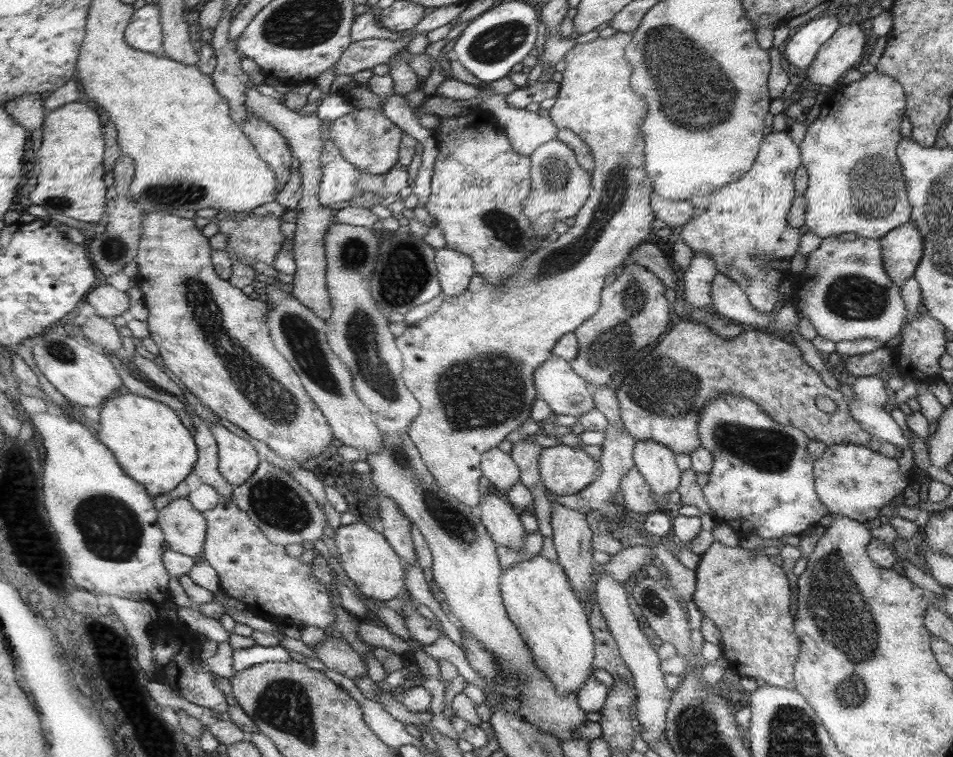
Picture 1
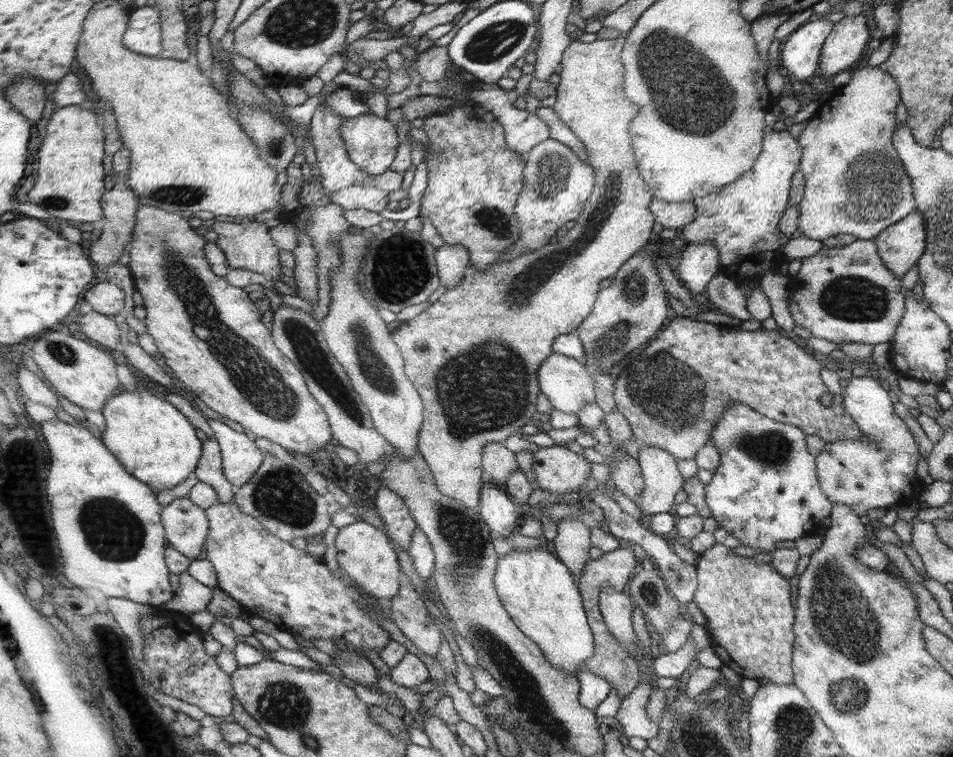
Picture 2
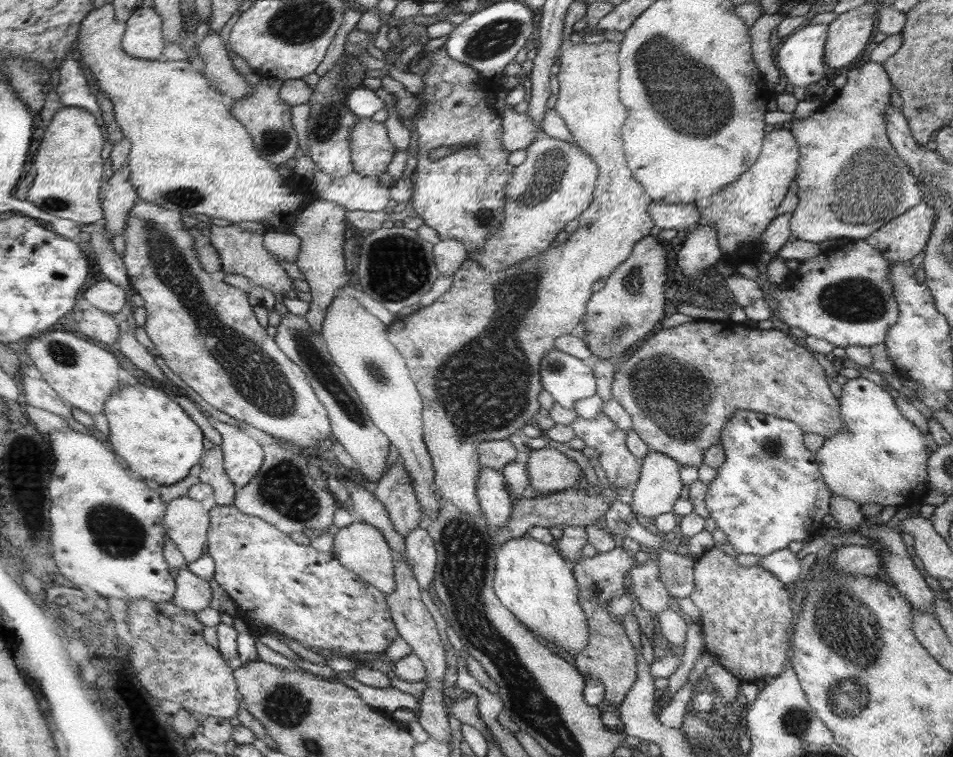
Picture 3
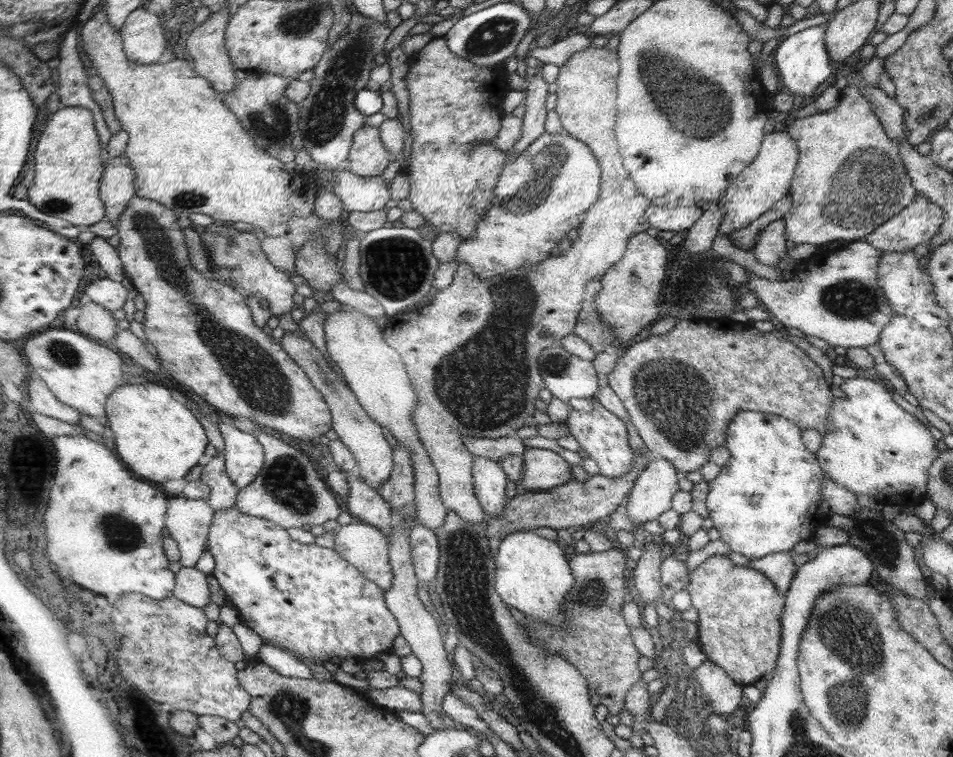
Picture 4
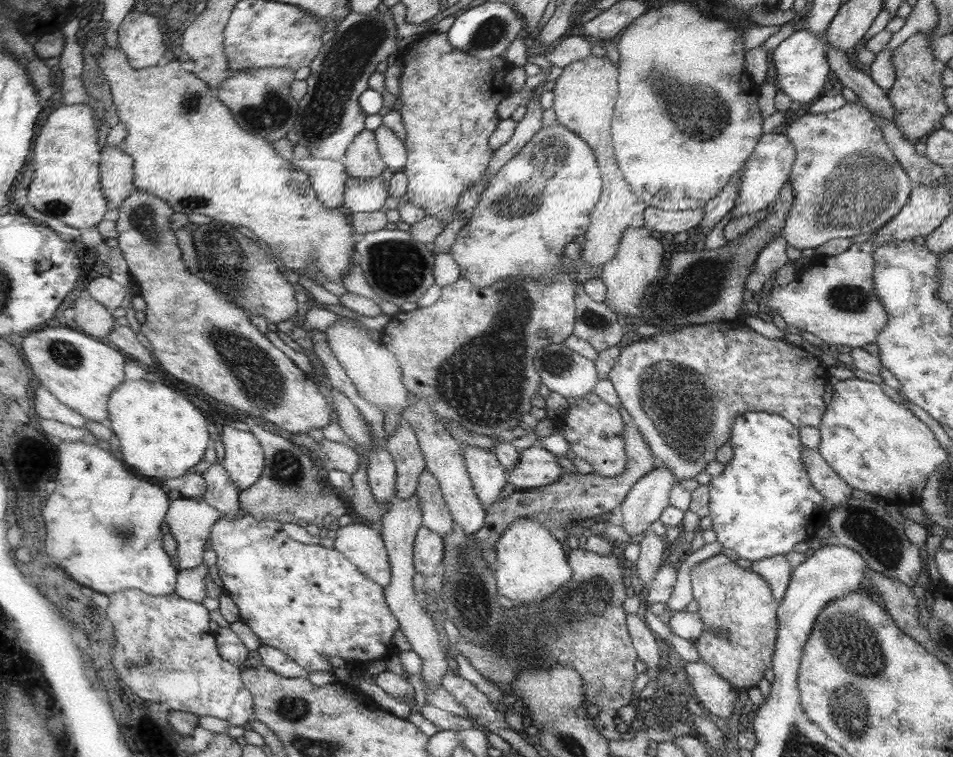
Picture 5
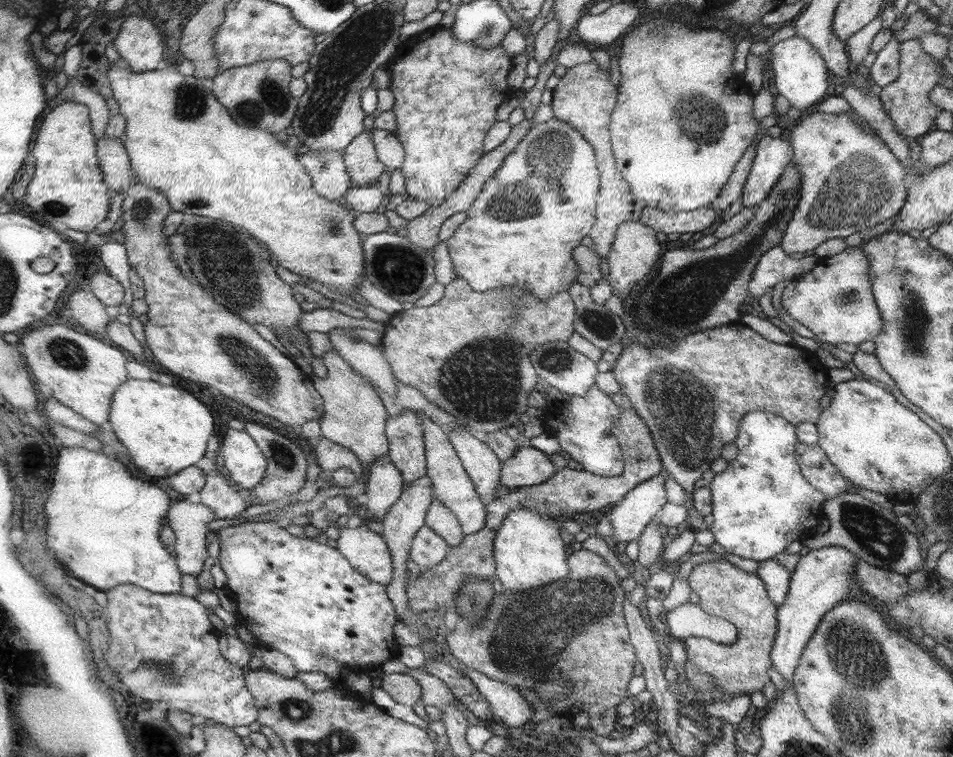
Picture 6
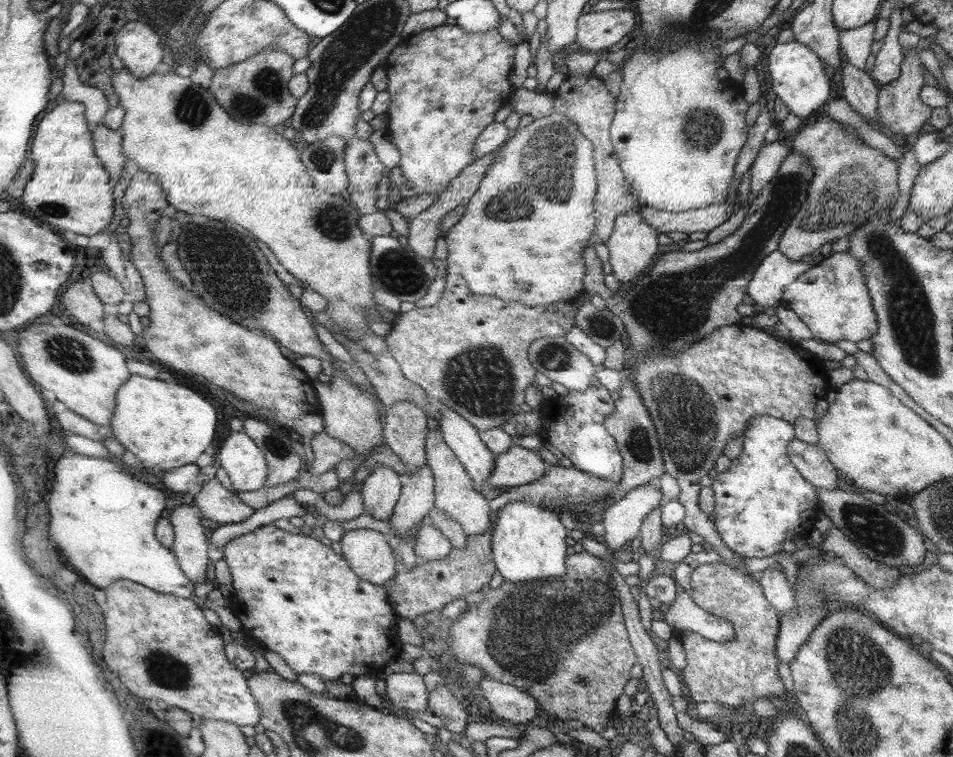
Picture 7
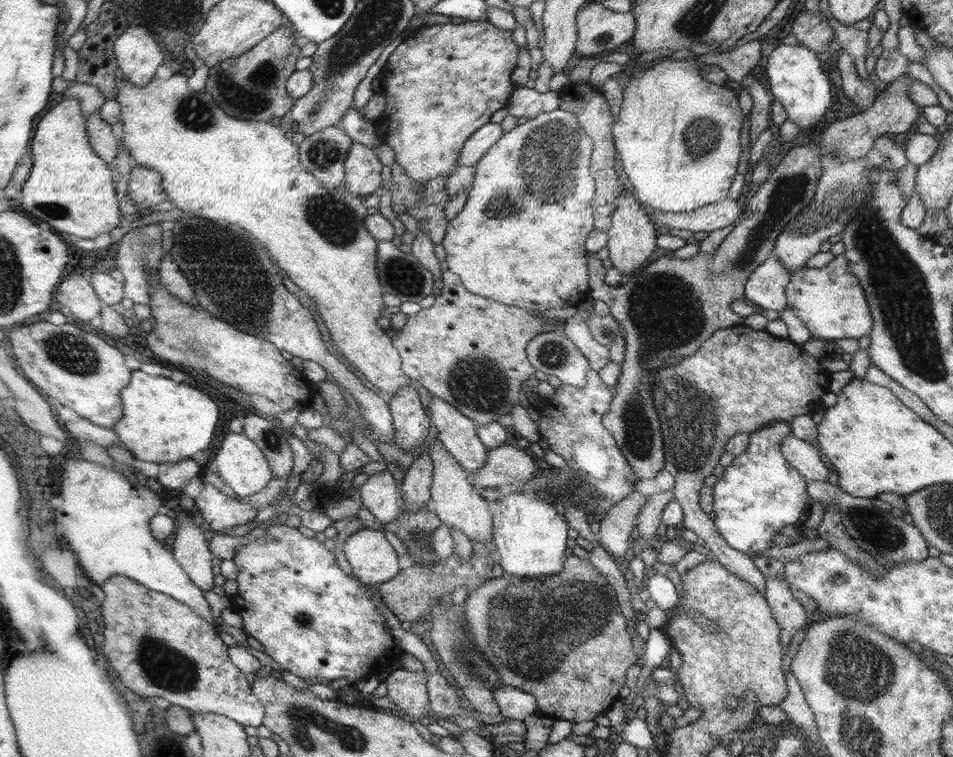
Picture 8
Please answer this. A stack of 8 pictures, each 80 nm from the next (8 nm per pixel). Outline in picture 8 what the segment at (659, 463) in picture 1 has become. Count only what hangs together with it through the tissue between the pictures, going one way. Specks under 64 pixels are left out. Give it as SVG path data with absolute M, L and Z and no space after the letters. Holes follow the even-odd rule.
M631 491L620 503L611 507L600 522L600 541L615 556L627 555L627 550L636 547L631 532L641 507L648 500L647 495Z

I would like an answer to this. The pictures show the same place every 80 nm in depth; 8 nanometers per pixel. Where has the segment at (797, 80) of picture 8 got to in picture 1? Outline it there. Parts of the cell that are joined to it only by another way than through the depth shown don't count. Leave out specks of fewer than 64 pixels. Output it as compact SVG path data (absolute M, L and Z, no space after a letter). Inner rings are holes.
M825 15L807 21L791 33L783 49L784 58L795 68L805 72L810 68L811 61L816 56L815 52L834 36L839 25L837 15Z

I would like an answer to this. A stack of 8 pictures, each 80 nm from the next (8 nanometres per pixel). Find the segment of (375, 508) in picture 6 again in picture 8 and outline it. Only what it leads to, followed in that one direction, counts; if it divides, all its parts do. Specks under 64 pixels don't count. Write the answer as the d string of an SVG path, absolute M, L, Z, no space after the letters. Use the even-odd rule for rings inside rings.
M388 468L371 475L369 480L359 487L364 505L379 523L388 525L401 515L400 487L400 482Z

